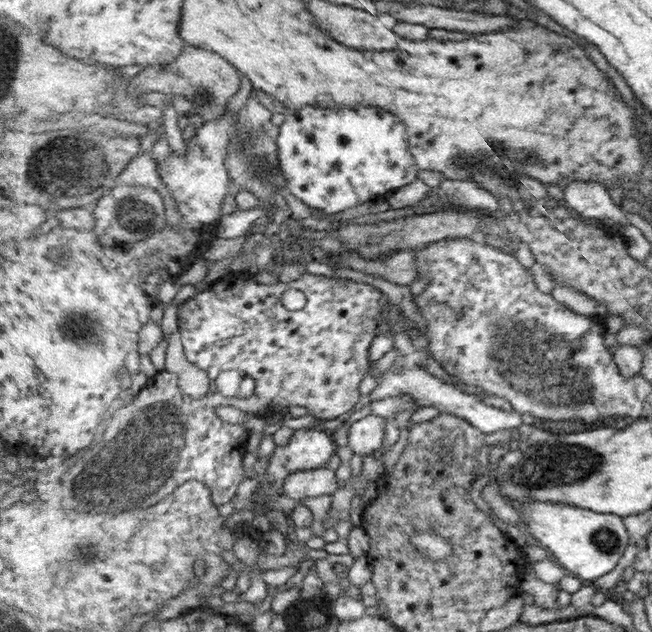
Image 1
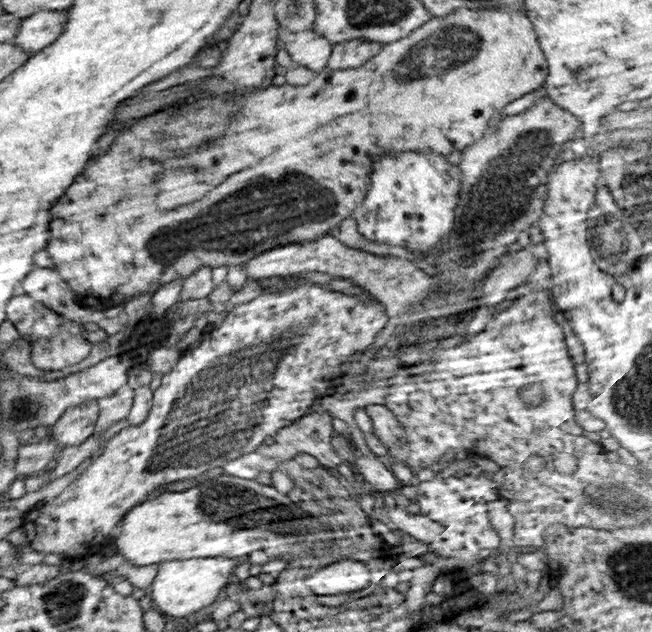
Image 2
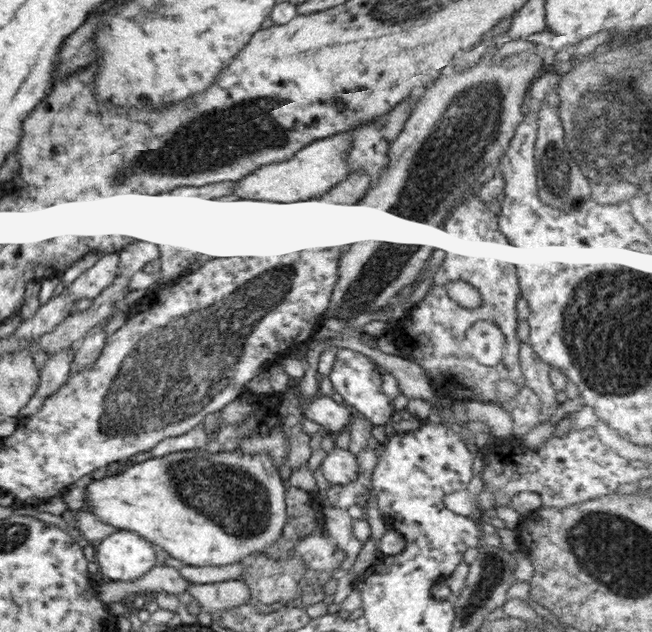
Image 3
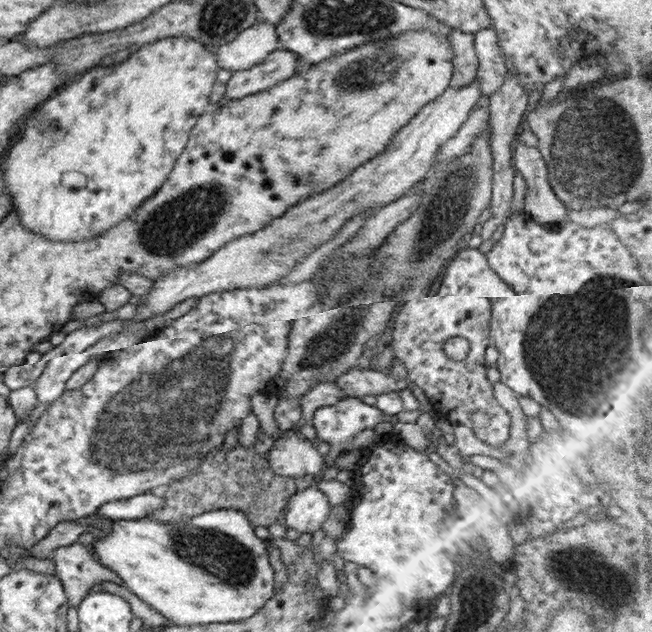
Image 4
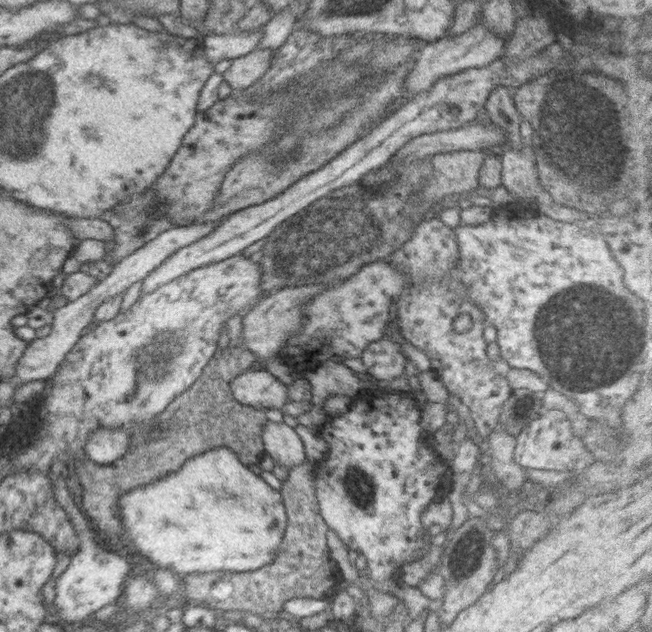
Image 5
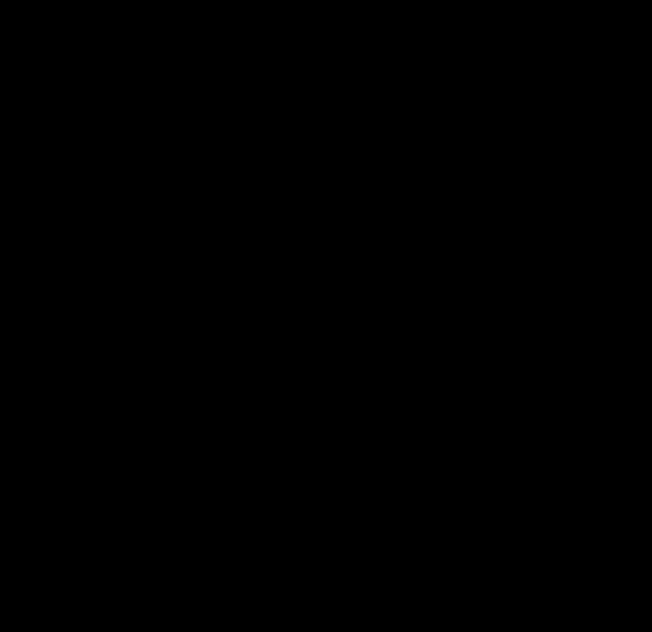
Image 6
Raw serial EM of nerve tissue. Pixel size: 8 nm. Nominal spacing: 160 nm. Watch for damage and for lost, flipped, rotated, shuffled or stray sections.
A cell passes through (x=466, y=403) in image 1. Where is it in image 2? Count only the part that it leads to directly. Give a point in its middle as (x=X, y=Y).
(x=246, y=468)

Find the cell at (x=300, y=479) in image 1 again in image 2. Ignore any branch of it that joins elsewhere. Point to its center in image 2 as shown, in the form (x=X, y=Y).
(x=422, y=530)

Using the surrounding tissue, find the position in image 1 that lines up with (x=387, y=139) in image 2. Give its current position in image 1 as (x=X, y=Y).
(x=355, y=110)

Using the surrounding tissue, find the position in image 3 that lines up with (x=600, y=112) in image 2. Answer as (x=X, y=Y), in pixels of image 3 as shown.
(x=569, y=51)

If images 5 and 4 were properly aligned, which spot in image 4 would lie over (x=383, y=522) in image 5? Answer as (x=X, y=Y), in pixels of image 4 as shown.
(x=393, y=544)

